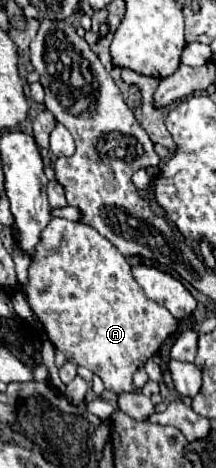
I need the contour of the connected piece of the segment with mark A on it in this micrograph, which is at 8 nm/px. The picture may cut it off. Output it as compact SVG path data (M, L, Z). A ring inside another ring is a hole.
M51 218L51 222L41 230L35 254L31 256L25 294L29 306L39 316L53 346L61 350L73 364L99 374L105 388L115 394L135 392L135 370L161 348L163 340L169 334L177 330L177 320L173 318L173 314L143 296L143 290L135 284L135 278L131 276L131 266L127 258L95 228L83 222Z

